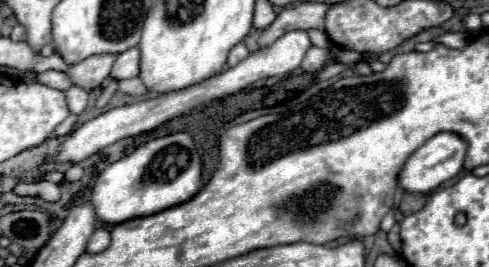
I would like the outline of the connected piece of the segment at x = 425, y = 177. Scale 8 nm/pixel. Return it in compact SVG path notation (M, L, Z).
M438 133L430 137L424 145L420 145L404 163L404 167L398 173L398 187L404 193L432 193L446 181L454 179L464 163L466 143L456 133Z

